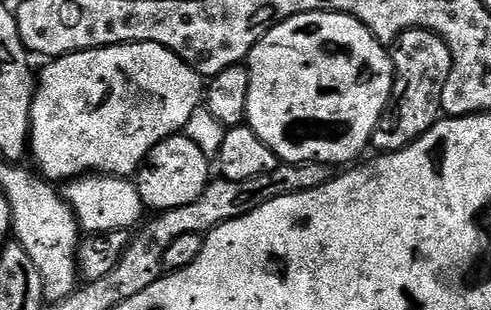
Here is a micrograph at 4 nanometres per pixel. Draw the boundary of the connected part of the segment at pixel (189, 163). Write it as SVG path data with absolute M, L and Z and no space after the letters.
M187 135L167 137L162 143L155 145L134 177L144 200L145 210L163 211L174 207L186 207L186 203L197 201L210 180L208 165L209 157Z

